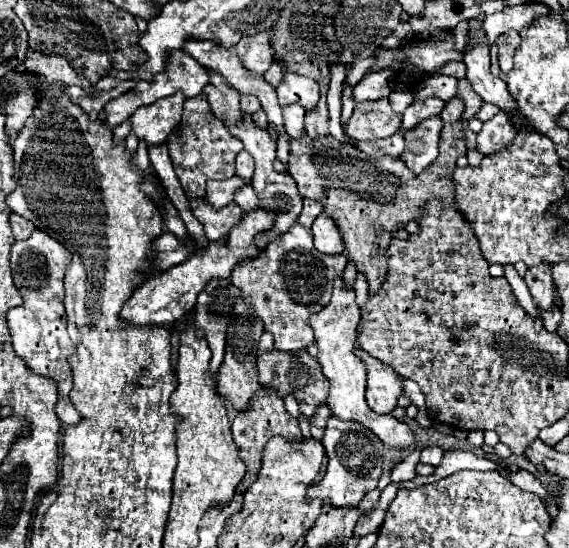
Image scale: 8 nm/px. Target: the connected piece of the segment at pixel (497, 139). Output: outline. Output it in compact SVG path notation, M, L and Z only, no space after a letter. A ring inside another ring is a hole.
M499 112L495 118L487 120L481 132L477 134L477 150L483 156L489 156L505 150L513 142L513 138L515 138L515 128L511 120L507 118L505 112Z

